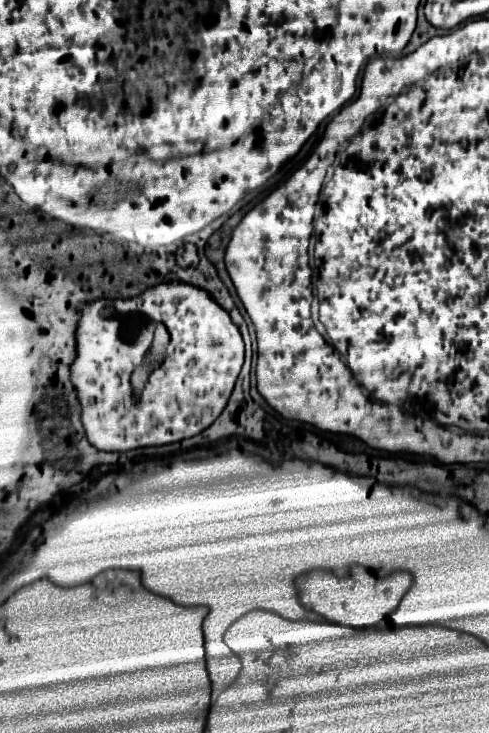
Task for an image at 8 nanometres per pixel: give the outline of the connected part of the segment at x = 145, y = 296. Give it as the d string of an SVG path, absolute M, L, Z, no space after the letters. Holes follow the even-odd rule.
M164 281L148 287L138 297L128 299L94 299L80 303L76 323L76 357L70 365L70 381L76 387L76 395L82 407L80 419L88 441L100 451L130 451L150 445L168 445L202 433L222 413L228 397L234 389L236 377L244 363L244 341L238 325L230 313L218 305L210 291L182 281ZM162 321L170 331L170 345L166 359L150 375L144 393L134 397L130 385L132 369L136 369L152 347L154 323Z

